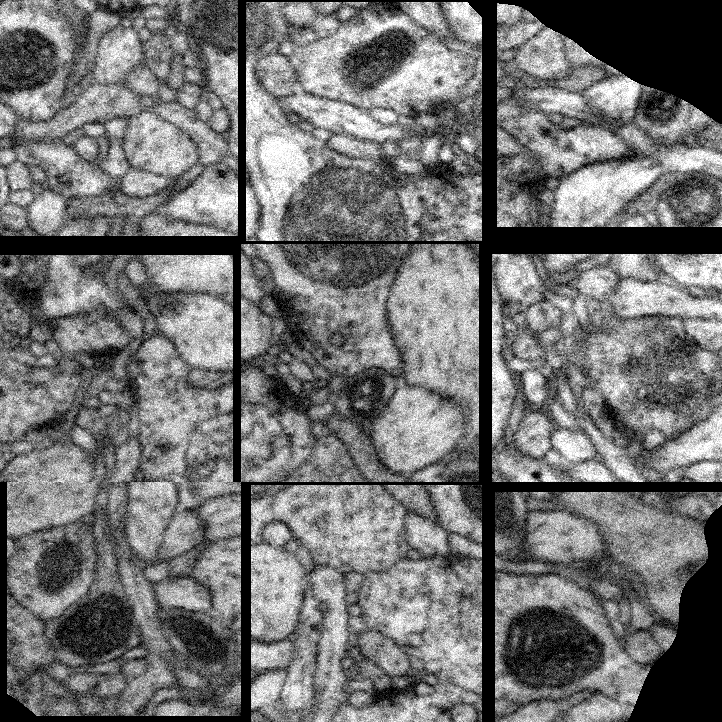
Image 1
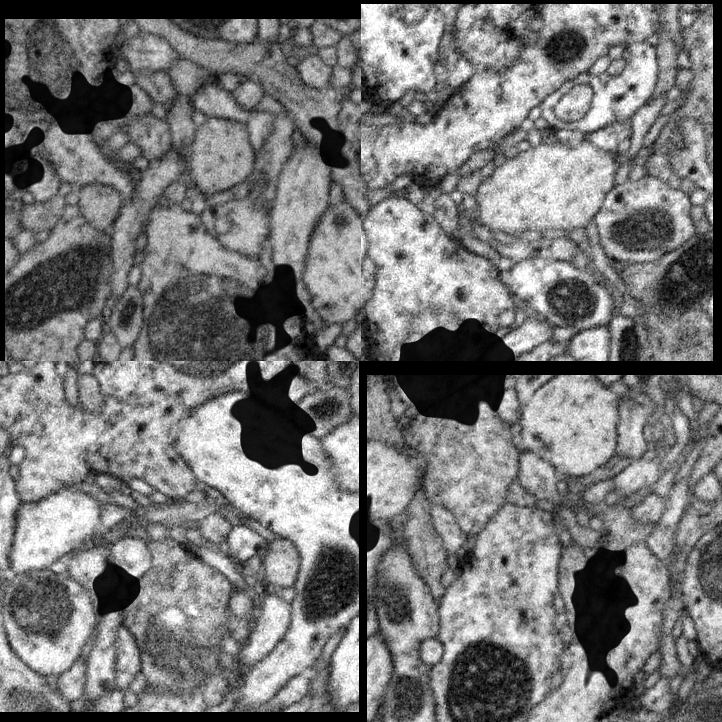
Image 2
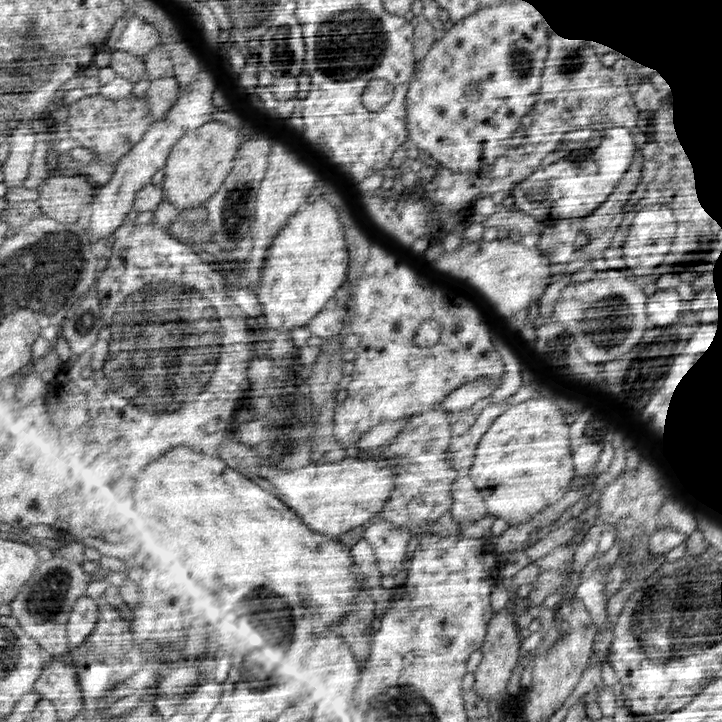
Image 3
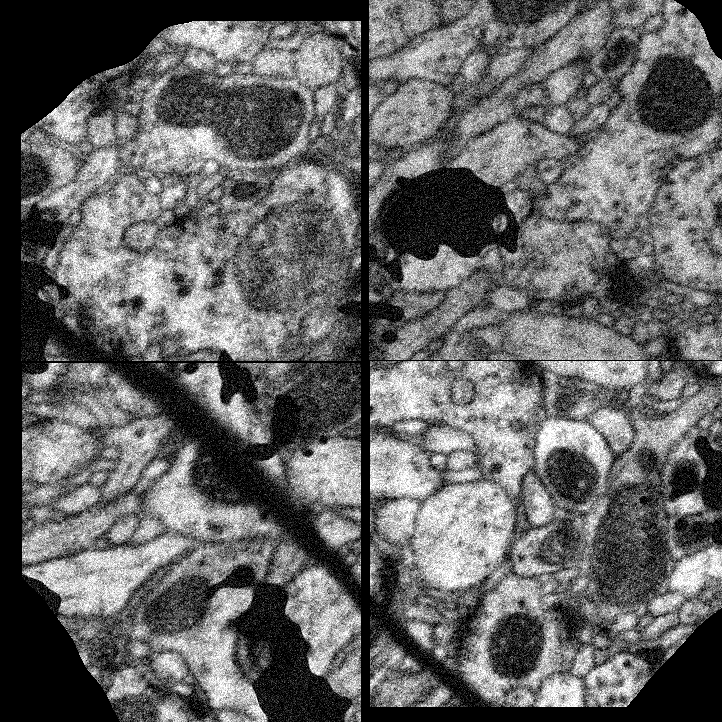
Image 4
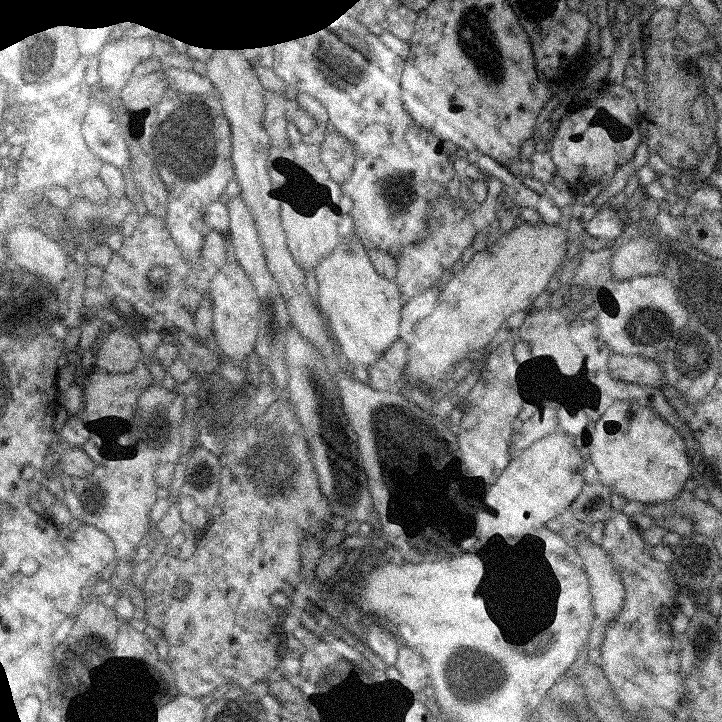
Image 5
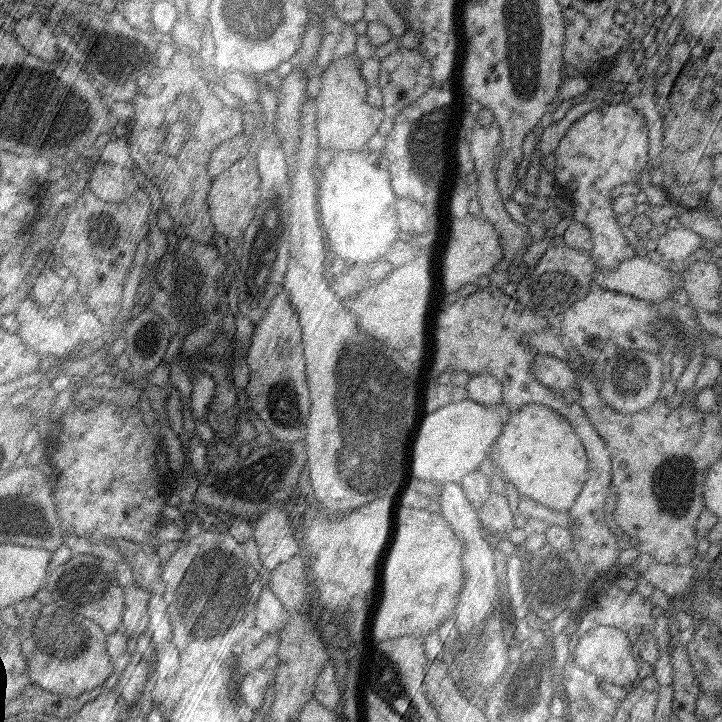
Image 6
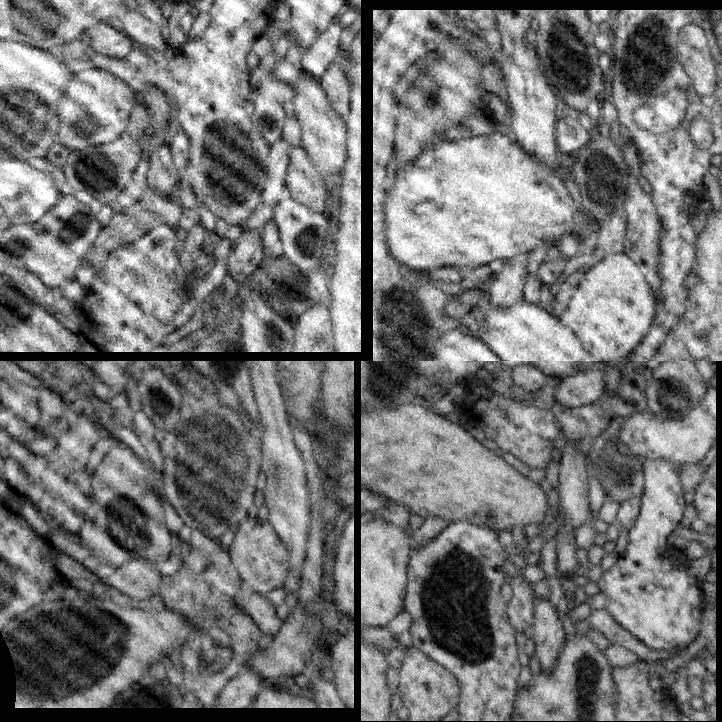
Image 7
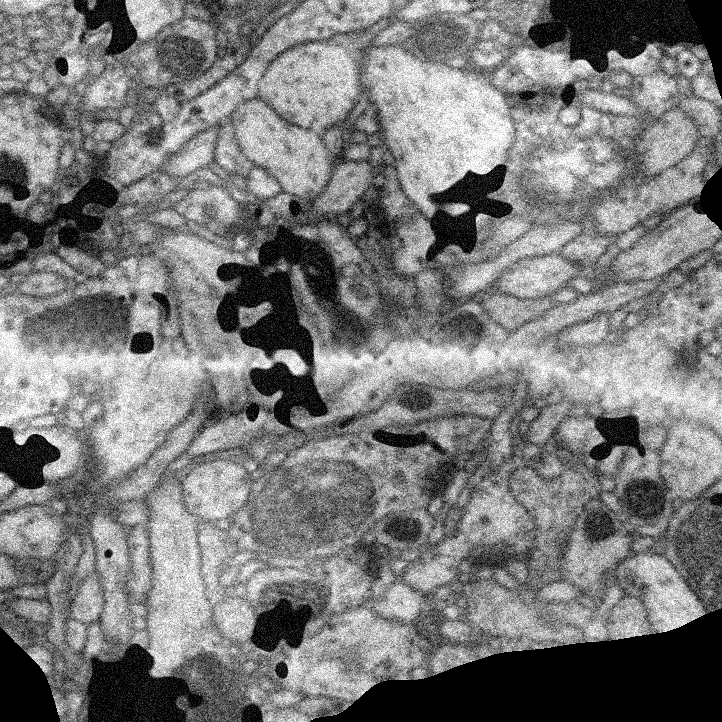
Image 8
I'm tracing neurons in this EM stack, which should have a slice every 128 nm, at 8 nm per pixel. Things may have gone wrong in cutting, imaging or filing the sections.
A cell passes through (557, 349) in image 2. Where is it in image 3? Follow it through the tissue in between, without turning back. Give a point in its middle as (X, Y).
(463, 448)

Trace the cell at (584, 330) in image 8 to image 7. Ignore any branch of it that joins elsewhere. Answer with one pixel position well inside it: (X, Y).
(269, 114)

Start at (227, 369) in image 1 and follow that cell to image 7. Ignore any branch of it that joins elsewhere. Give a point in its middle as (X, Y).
(370, 586)

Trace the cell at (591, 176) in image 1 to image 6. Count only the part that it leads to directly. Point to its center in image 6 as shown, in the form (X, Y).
(6, 574)

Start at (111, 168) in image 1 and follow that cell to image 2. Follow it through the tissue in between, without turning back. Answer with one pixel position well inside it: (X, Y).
(210, 99)

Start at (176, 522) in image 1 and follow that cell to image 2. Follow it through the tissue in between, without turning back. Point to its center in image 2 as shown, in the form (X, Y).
(534, 333)

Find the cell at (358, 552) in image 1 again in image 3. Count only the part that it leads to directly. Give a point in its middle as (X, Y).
(425, 485)

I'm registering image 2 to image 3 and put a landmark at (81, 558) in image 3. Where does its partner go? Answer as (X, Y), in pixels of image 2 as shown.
(126, 509)

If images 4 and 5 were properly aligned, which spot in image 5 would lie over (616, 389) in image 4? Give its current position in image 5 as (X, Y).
(585, 247)

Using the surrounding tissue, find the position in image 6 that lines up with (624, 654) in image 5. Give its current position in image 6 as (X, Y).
(464, 638)

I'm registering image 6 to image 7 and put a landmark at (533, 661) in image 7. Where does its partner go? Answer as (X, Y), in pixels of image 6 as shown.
(472, 98)

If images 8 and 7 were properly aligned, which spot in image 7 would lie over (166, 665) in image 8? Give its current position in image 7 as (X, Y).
(122, 663)

